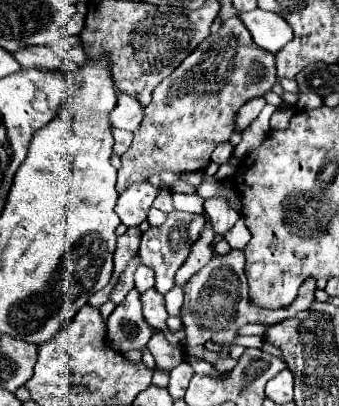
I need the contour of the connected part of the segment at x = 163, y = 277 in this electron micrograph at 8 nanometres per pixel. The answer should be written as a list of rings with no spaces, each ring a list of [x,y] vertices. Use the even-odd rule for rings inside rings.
[[[173,211],[167,215],[165,223],[159,227],[149,227],[143,237],[141,237],[141,247],[139,247],[139,259],[141,265],[147,265],[155,273],[155,289],[159,293],[167,293],[175,285],[175,273],[187,259],[191,245],[197,241],[199,233],[205,227],[203,215],[193,215],[193,213],[183,213],[183,211]]]

